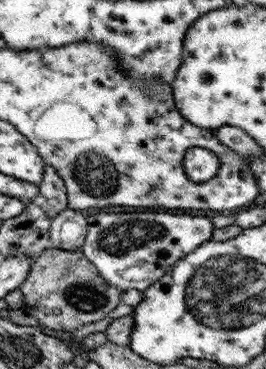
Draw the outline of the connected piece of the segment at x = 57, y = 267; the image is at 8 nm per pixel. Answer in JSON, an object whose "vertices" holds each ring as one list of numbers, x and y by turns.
{"vertices":[[45,249,19,285,24,311,55,331,73,331,99,321,121,302,122,292,105,282,79,250]]}

